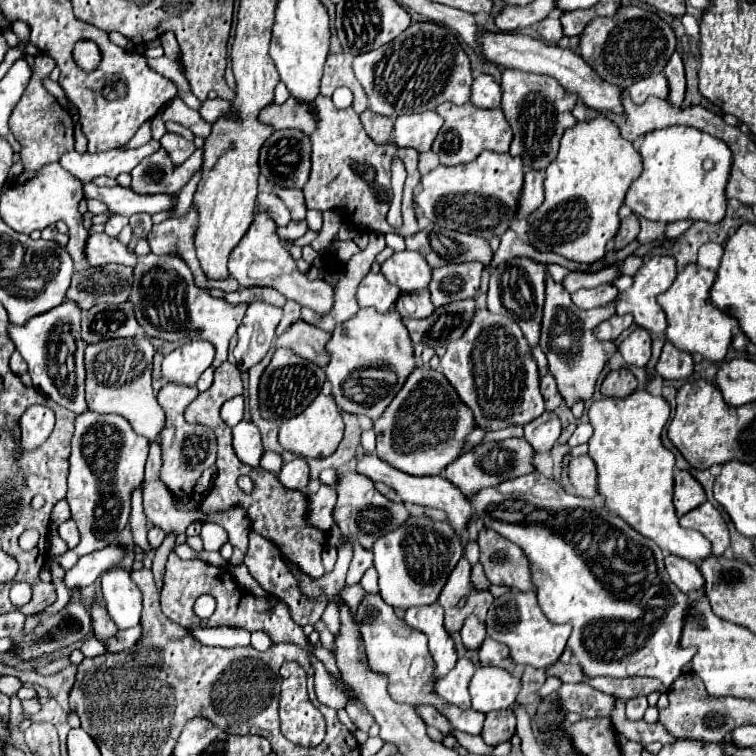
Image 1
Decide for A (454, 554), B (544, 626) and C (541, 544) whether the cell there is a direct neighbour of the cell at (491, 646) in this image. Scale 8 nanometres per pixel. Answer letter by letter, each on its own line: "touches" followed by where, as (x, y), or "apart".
A: apart
B: touches (507, 646)
C: apart

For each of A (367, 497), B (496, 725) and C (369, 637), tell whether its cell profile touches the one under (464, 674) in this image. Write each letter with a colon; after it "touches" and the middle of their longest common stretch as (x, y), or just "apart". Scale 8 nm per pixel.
A: apart
B: apart
C: touches (446, 702)

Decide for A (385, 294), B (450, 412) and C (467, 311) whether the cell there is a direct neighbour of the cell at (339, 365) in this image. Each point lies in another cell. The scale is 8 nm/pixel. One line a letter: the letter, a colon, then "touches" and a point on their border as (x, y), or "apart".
A: touches (376, 309)
B: touches (395, 393)
C: touches (408, 332)

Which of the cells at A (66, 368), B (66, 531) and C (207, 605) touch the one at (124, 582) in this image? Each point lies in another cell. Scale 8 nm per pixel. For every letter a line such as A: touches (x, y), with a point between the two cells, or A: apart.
A: apart
B: apart
C: apart

